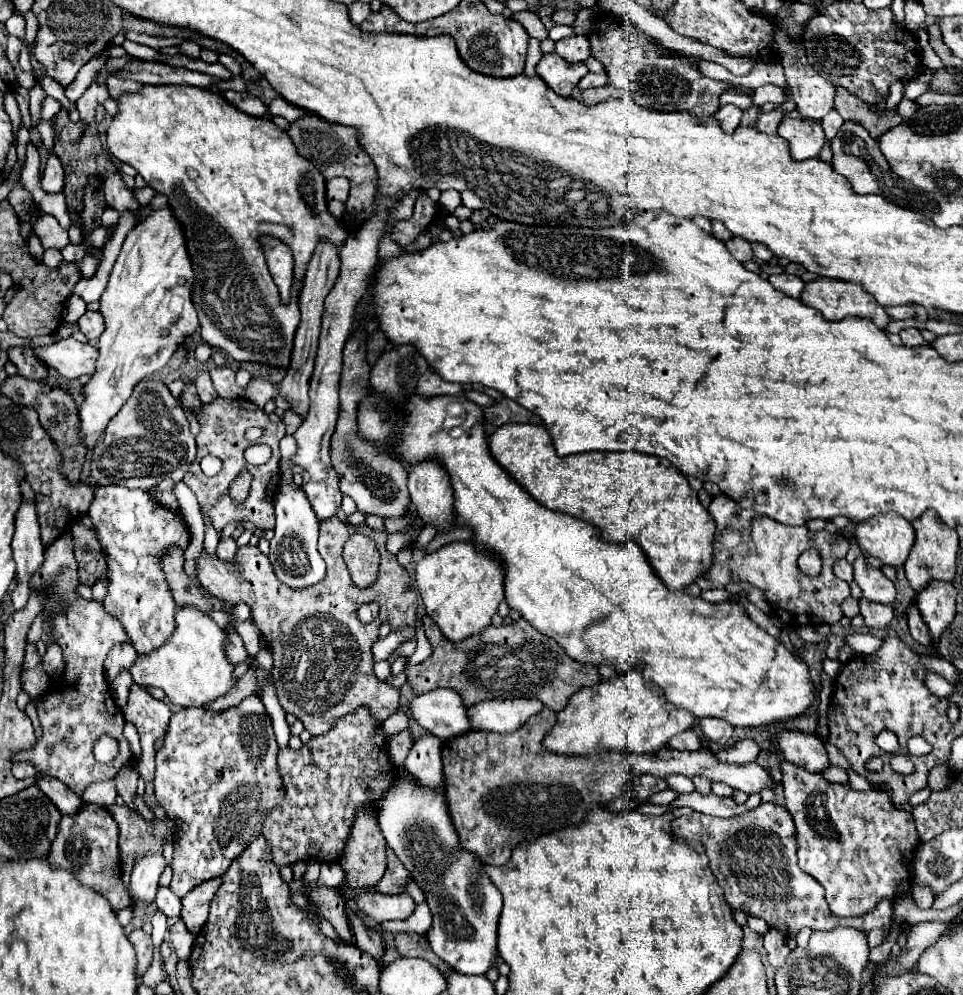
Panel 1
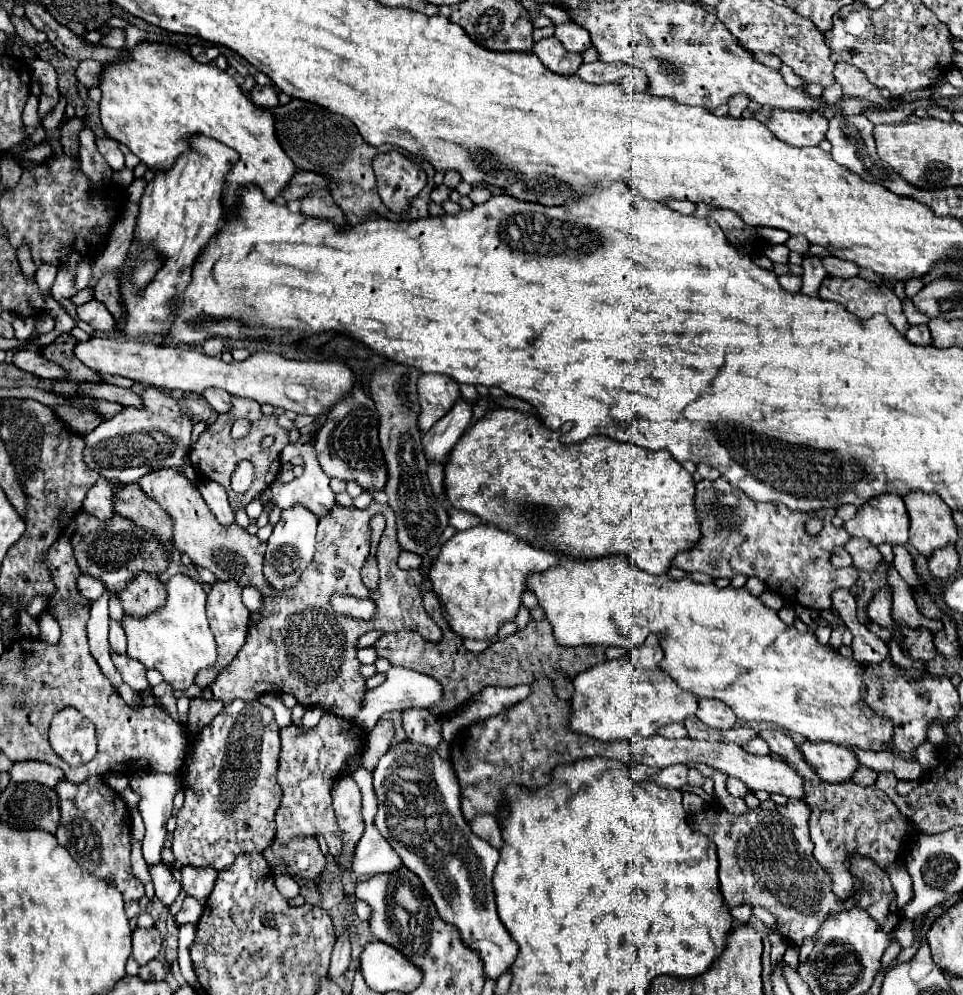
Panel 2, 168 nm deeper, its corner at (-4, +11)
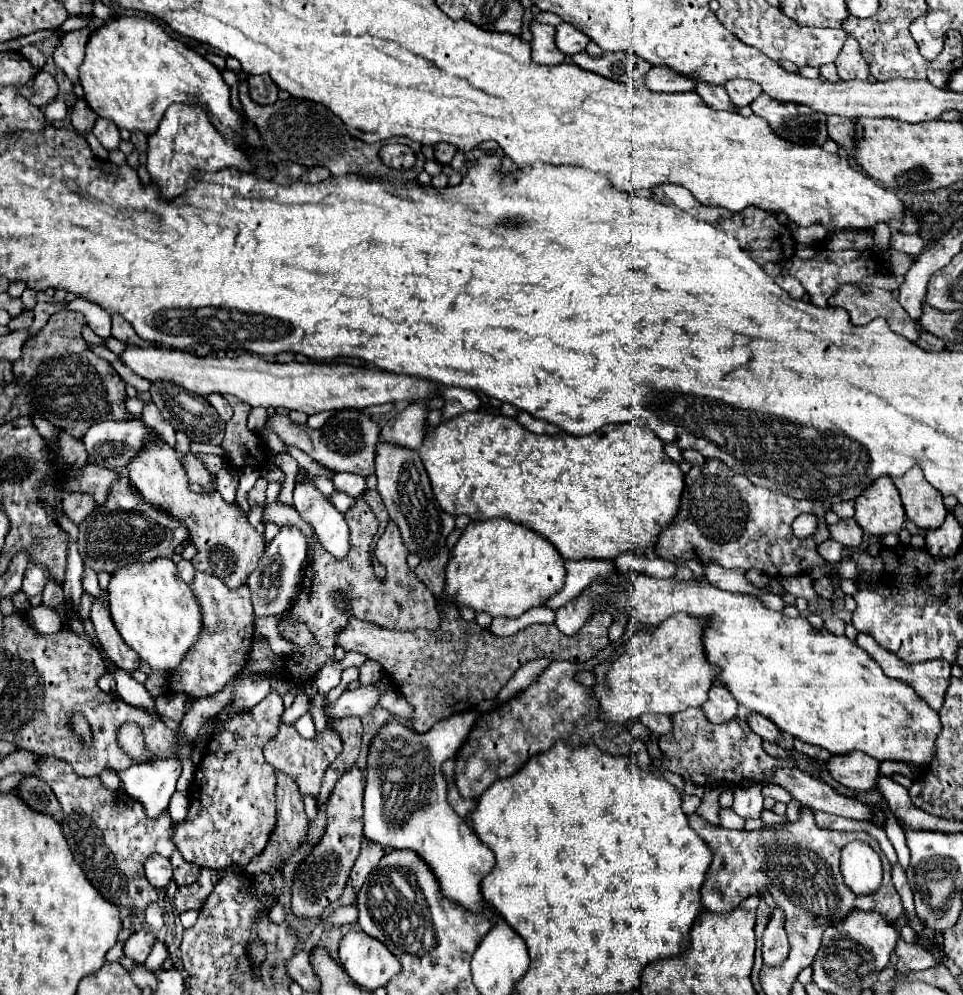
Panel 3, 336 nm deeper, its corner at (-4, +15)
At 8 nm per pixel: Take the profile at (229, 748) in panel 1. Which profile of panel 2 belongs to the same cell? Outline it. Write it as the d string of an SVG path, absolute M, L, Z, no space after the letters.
M236 699L223 707L223 711L211 721L211 725L207 725L201 735L191 741L191 763L189 759L185 761L185 765L181 767L179 771L179 777L181 777L181 787L183 787L183 793L185 793L185 803L183 803L183 809L177 813L177 829L173 833L173 839L171 839L171 849L175 853L175 867L181 869L185 865L193 865L193 867L213 867L217 871L229 867L233 863L233 859L239 855L239 853L261 853L263 847L267 847L271 843L271 839L275 837L275 811L279 807L279 801L281 801L281 787L275 779L275 773L277 773L277 759L279 759L279 727L275 723L275 717L273 717L273 711L265 705L261 705L259 701L244 701L242 699Z

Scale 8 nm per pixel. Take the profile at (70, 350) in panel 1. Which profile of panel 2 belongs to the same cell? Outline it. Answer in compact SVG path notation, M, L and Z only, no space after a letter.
M93 337L87 343L79 343L75 347L75 355L91 369L97 373L109 373L109 375L121 375L129 377L133 381L139 381L149 387L157 389L181 389L183 393L203 393L209 387L219 387L225 389L229 395L235 397L247 397L257 401L259 405L269 403L273 407L293 411L297 415L311 415L311 417L321 417L325 411L329 411L335 403L343 401L355 387L355 373L341 361L289 361L277 353L269 351L257 351L249 355L245 361L231 361L225 363L221 357L207 357L201 351L195 349L179 349L179 347L165 347L159 343L151 341L123 341L119 337Z

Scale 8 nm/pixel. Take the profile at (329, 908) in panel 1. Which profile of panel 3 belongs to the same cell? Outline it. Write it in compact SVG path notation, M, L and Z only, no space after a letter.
M277 773L275 795L277 795L277 825L275 825L275 831L273 831L269 843L265 845L263 853L253 857L249 861L249 865L245 867L245 871L249 875L261 875L261 873L267 873L273 867L285 867L285 863L293 857L293 851L297 851L297 847L307 841L309 821L307 821L305 809L303 809L303 797L301 797L297 785L293 783L293 779L287 777L285 773Z

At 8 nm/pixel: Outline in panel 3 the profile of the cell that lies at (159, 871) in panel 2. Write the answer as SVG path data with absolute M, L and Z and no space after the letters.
M151 855L144 864L144 873L149 879L149 883L155 887L155 889L167 889L167 885L171 883L173 879L173 867L171 867L171 861L167 857L161 857L161 855Z

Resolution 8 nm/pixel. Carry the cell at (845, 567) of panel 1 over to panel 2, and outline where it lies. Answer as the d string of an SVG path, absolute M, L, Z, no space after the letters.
M835 547L831 551L831 563L835 567L851 567L851 555L843 547Z

